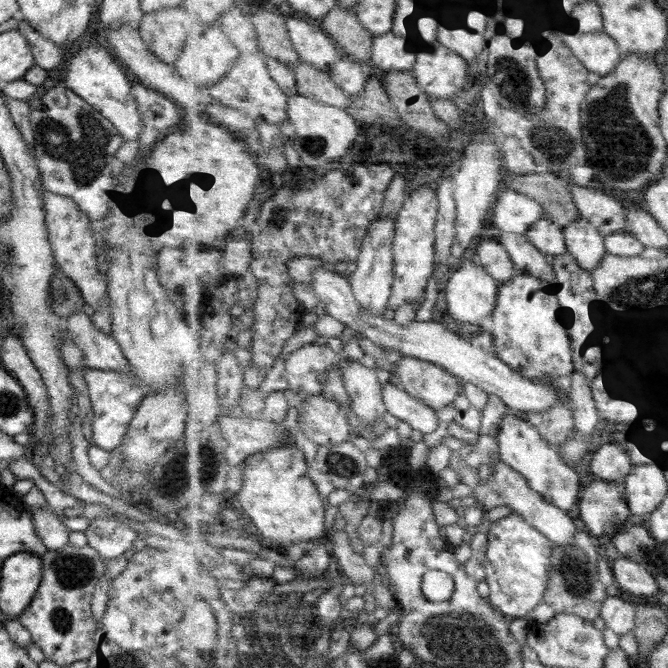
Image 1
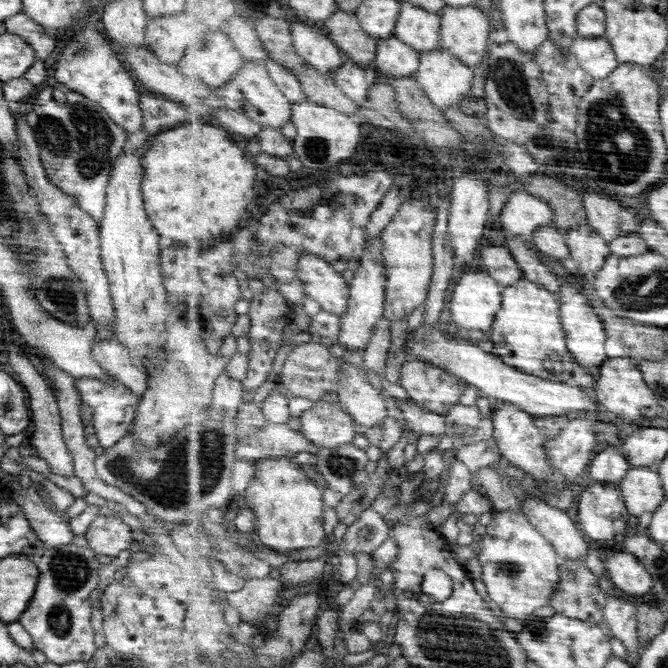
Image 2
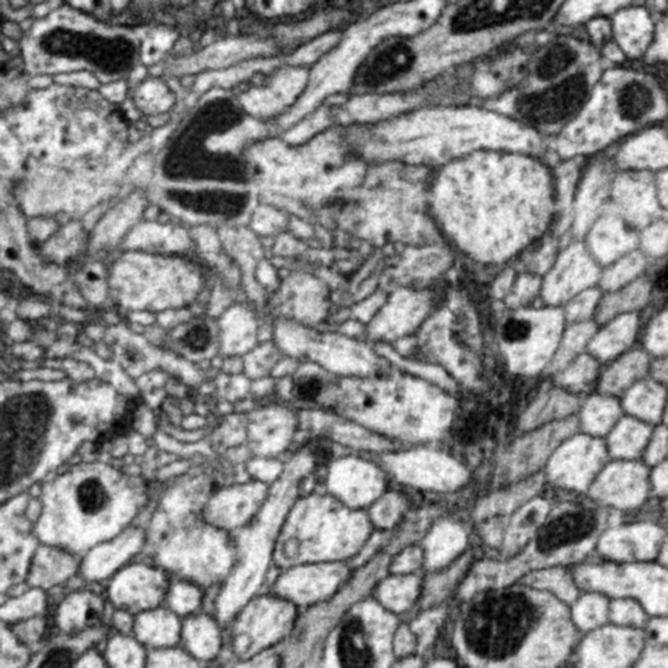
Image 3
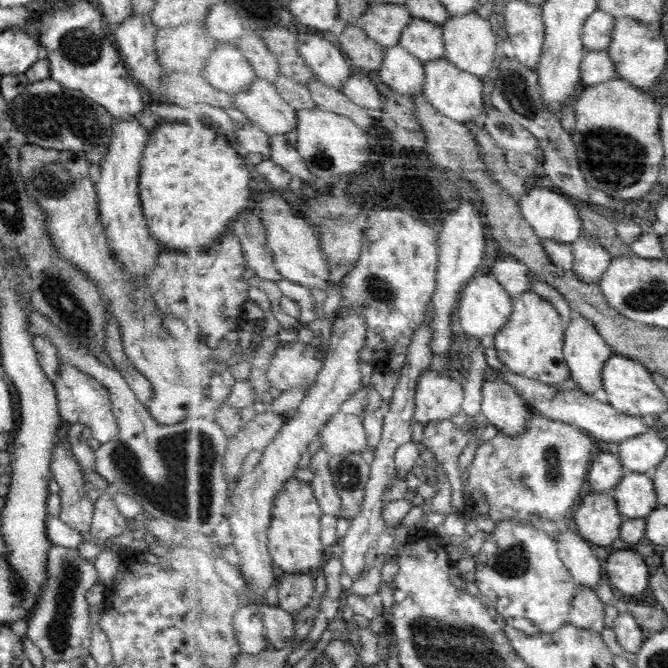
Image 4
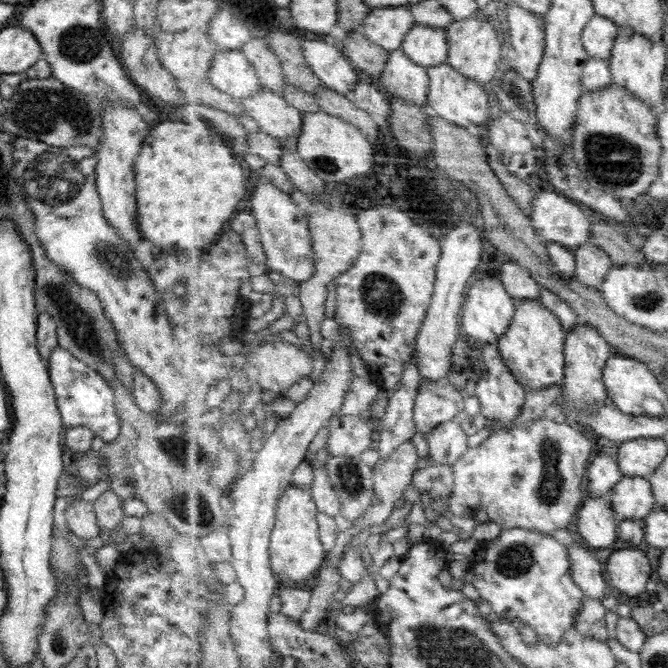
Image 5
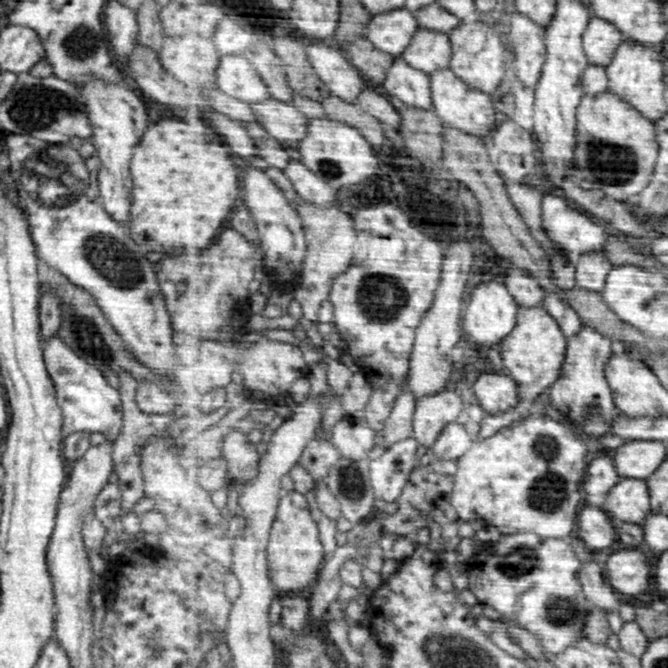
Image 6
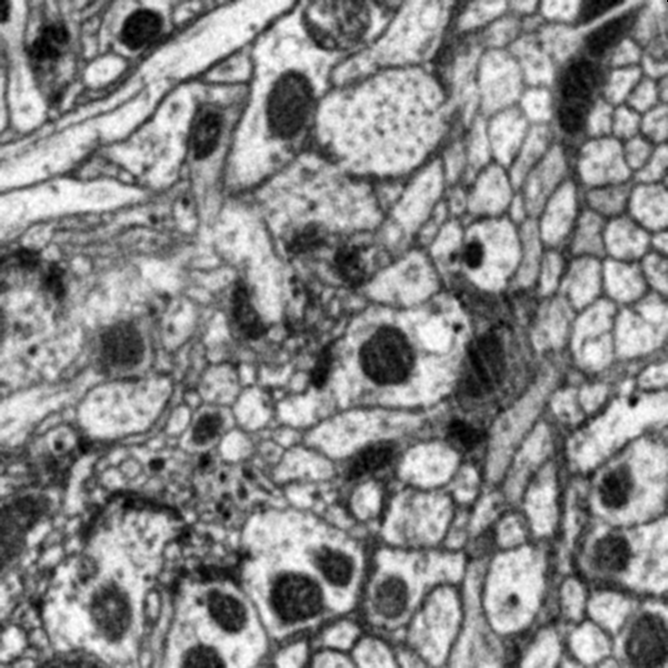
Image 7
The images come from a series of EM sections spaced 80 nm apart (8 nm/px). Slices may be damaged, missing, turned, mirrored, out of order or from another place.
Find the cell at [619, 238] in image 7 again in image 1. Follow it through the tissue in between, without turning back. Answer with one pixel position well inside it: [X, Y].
[376, 12]

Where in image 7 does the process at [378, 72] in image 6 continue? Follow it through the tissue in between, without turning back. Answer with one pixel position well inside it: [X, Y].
[586, 240]

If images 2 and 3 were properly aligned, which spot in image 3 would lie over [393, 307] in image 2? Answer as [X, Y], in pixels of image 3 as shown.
[357, 395]

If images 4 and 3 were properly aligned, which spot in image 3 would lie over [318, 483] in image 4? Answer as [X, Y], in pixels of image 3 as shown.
[186, 309]

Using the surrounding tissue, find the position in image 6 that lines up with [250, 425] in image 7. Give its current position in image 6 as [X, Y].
[371, 452]

